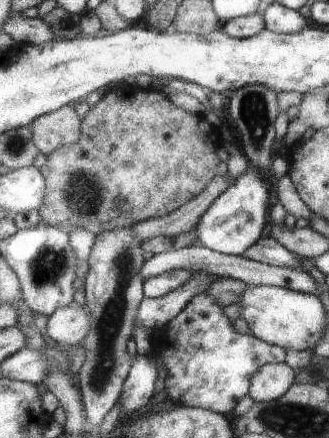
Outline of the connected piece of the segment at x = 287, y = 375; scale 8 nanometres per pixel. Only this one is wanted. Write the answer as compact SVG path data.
M269 363L254 376L251 395L256 401L275 401L296 387L298 373L293 366L286 363Z

